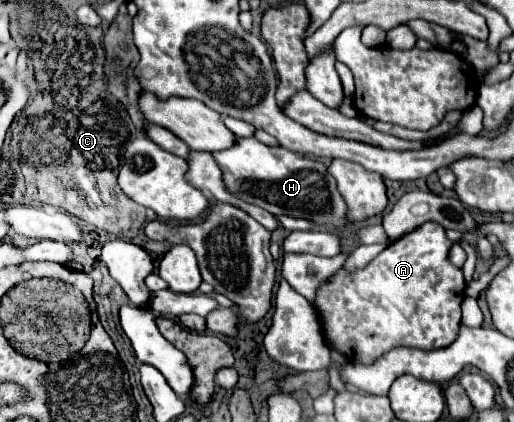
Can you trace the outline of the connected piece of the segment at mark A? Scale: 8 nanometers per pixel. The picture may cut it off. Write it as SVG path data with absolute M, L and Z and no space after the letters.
M433 221L429 223L423 223L421 227L417 227L413 233L407 233L405 237L397 239L395 243L387 245L367 267L355 271L355 273L347 273L347 271L339 271L335 277L331 277L325 285L321 285L319 293L317 293L317 311L319 311L319 319L321 319L321 325L323 325L323 333L325 337L349 359L349 361L357 361L357 363L371 363L375 359L379 359L383 353L387 353L389 349L393 347L401 347L401 345L407 345L407 347L413 347L417 345L419 349L425 349L425 351L433 351L433 349L441 349L441 347L449 347L455 339L457 339L457 329L461 325L461 301L465 297L465 279L463 279L463 271L459 267L455 267L451 261L449 261L449 251L453 247L453 241L447 239L445 235L445 229Z

